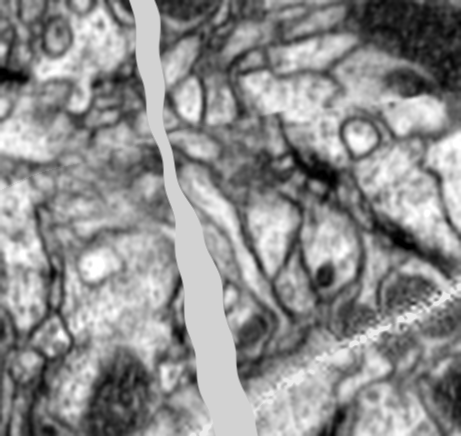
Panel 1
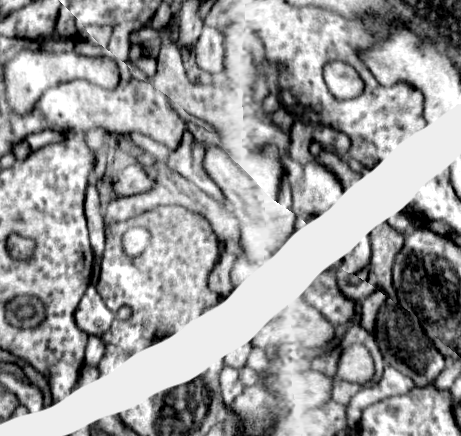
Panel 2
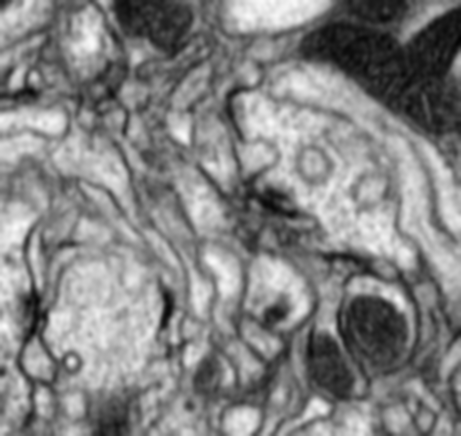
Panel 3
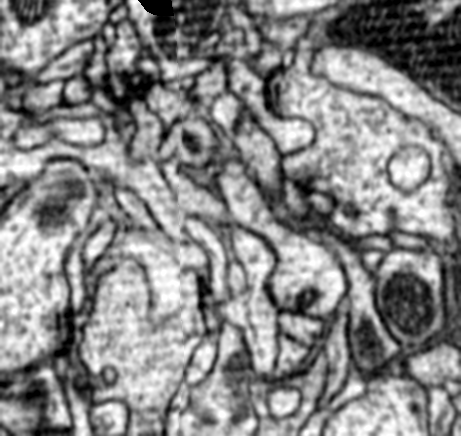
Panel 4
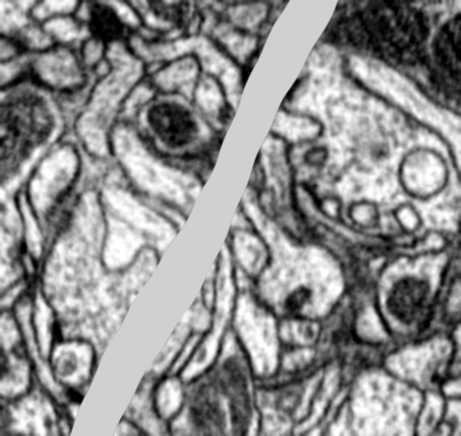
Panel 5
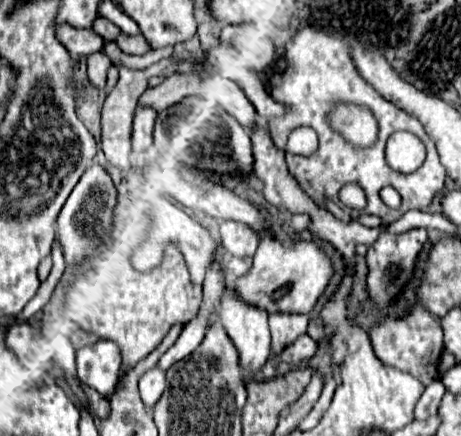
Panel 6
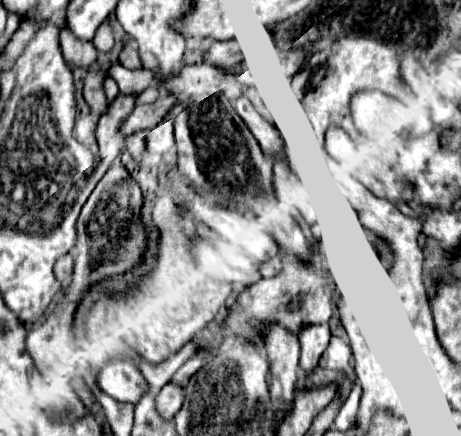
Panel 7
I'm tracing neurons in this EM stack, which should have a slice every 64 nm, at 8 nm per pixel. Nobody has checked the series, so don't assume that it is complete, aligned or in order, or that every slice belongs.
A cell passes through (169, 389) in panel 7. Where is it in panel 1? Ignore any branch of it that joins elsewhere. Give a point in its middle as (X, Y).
(169, 372)

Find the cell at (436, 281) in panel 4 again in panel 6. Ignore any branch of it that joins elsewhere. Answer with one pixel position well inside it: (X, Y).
(391, 260)

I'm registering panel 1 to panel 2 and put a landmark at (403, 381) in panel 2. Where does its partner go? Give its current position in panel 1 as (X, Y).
(382, 366)

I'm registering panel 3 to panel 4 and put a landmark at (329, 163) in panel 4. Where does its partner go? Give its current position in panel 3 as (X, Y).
(293, 184)

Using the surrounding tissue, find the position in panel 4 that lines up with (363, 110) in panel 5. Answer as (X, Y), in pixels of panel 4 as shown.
(353, 109)

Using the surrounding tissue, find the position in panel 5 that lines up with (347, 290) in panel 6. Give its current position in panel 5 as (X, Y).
(357, 305)

